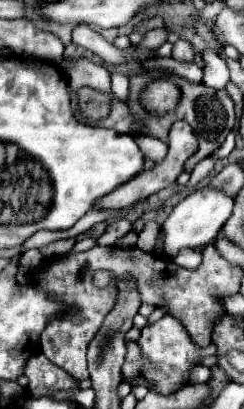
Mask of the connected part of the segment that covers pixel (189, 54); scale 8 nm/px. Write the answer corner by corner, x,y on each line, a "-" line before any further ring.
176,41
174,43
174,49
172,49
172,57
176,59
176,61
184,61
184,63
190,63
192,59
194,59
194,49
192,49
192,45
188,43
188,41

